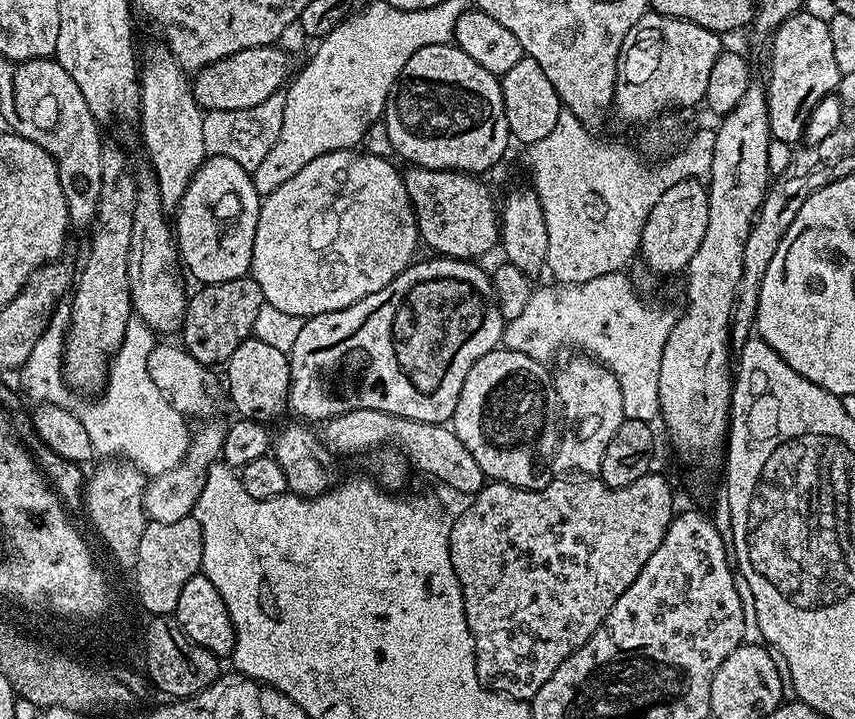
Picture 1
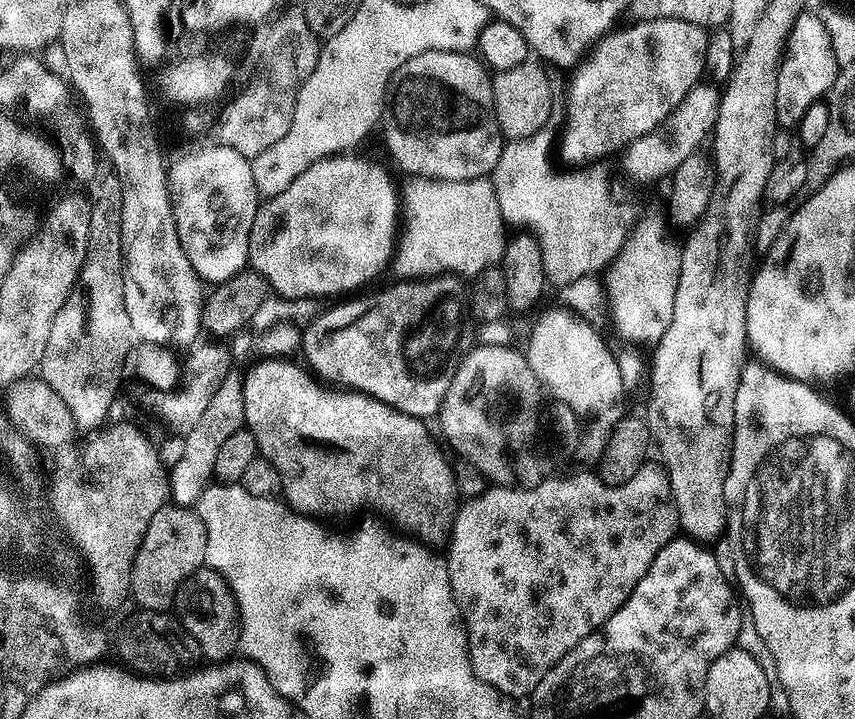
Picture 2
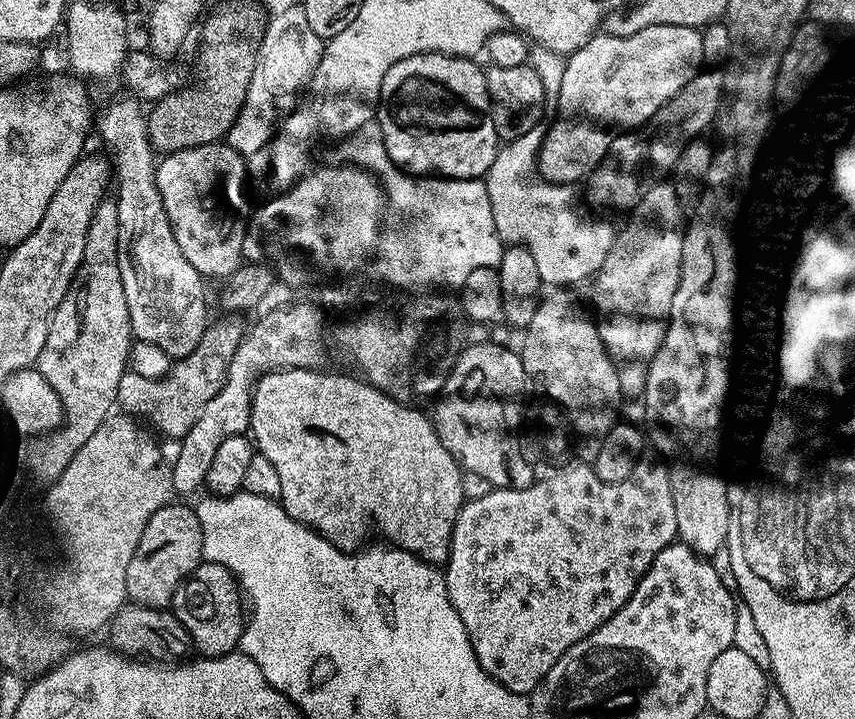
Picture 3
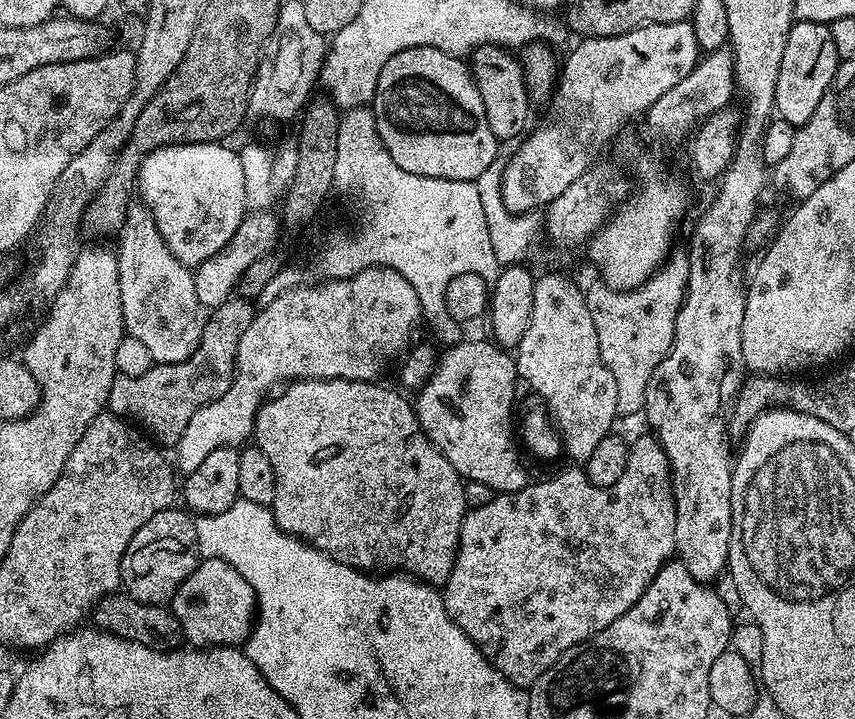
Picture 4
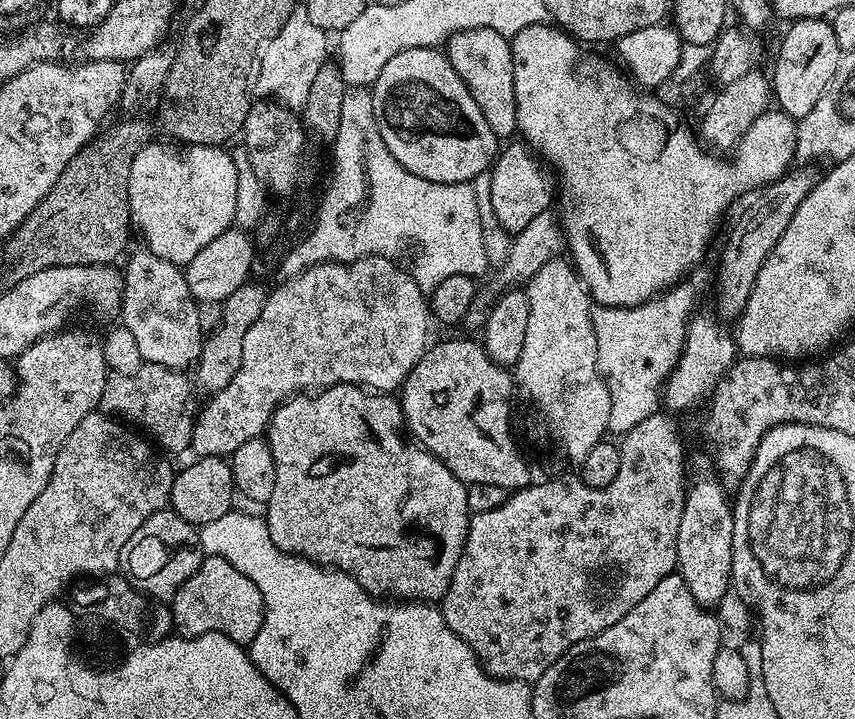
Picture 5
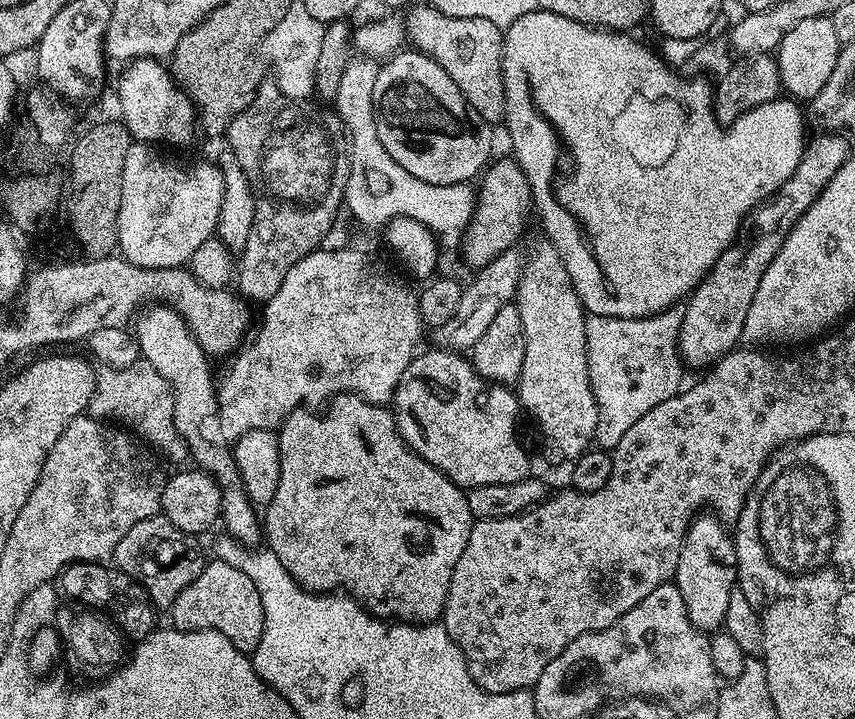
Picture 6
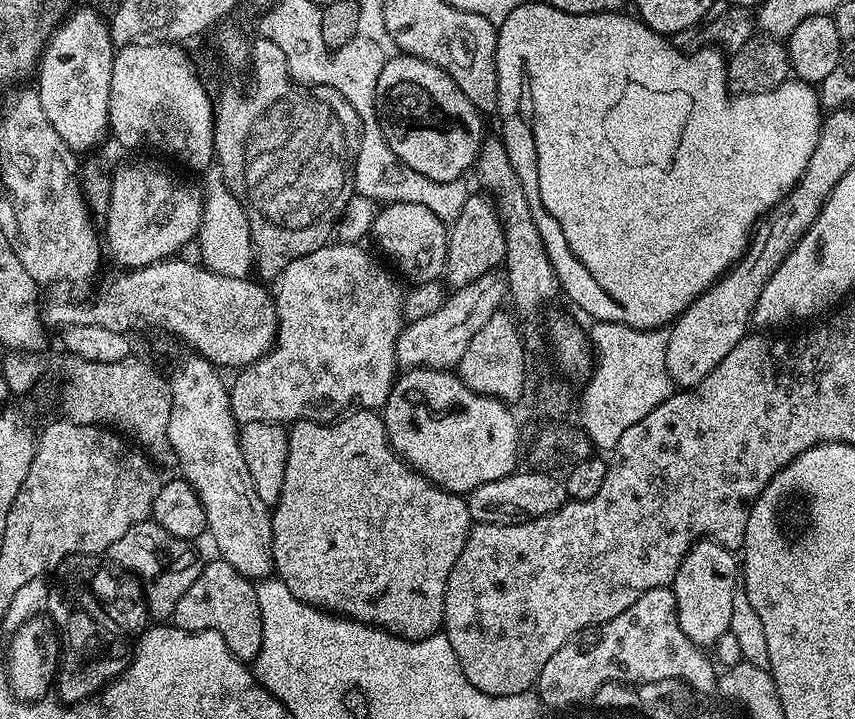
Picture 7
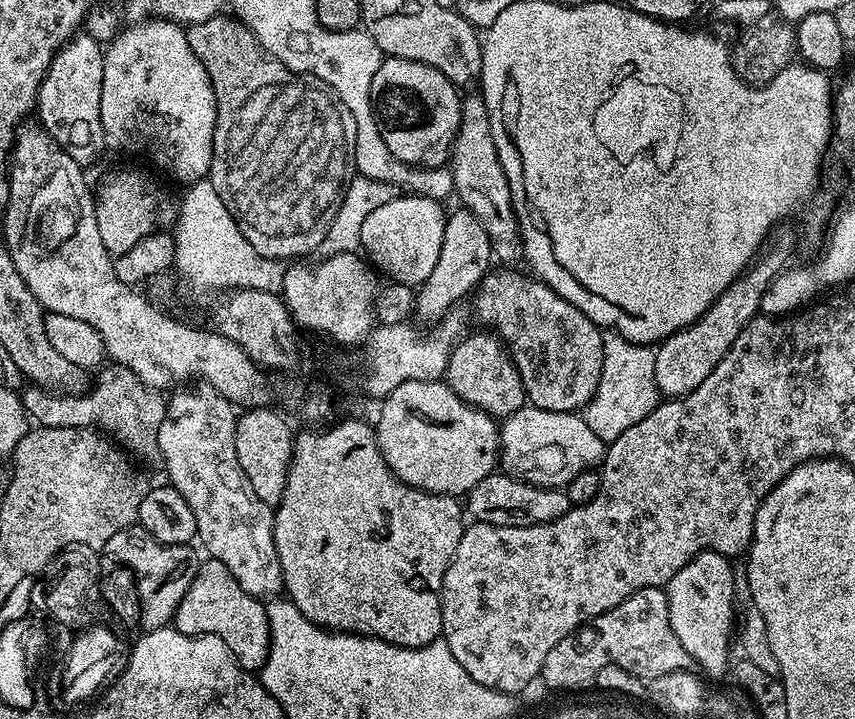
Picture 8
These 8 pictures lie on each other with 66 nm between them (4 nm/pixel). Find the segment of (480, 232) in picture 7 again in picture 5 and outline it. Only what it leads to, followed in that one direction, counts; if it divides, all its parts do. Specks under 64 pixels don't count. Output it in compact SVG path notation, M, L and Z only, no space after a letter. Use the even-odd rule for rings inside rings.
M508 142L508 144L499 149L498 155L492 161L490 169L492 181L490 182L490 200L493 202L494 214L496 215L500 227L504 228L509 234L517 234L522 229L529 225L535 217L542 211L550 208L554 200L554 184L548 181L548 176L544 173L545 165L542 163L539 156L535 155L527 143L519 142L520 144L512 144L516 142Z

